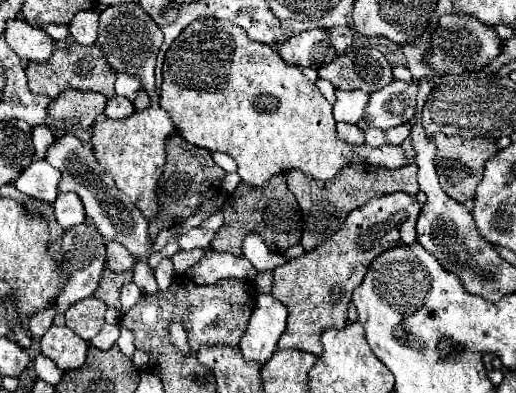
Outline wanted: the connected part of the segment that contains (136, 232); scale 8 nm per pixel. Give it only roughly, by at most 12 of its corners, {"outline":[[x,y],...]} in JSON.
{"outline":[[72,131],[44,159],[104,239],[148,259],[142,211]]}

